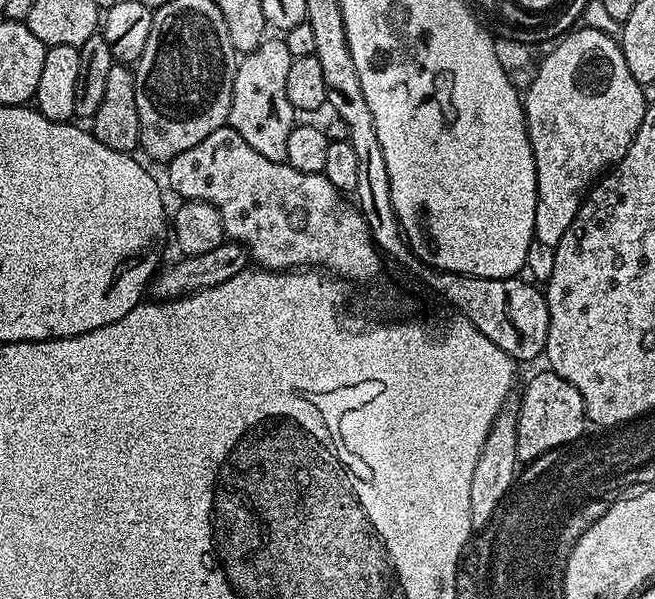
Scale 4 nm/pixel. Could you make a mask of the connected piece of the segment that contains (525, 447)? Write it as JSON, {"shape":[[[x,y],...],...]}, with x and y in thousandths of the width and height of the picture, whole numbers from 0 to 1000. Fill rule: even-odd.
{"shape":[[[829,619],[802,644],[800,656],[794,661],[794,674],[791,673],[788,766],[794,771],[818,768],[827,758],[856,748],[861,741],[875,741],[893,726],[895,696],[889,658],[882,658],[882,651],[876,651],[876,644],[870,644],[870,638],[864,638],[864,631],[858,631],[852,623]]]}

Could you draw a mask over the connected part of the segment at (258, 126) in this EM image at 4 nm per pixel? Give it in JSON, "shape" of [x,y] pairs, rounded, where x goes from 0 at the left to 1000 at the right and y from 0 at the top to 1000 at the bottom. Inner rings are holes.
{"shape":[[[405,63],[388,85],[374,87],[365,95],[357,124],[357,157],[347,212],[369,224],[369,230],[376,230],[376,237],[382,237],[382,244],[388,244],[388,250],[394,250],[400,264],[412,264],[412,270],[437,269],[437,237],[443,232],[443,224],[455,200],[455,189],[447,180],[443,164],[437,164],[437,122],[443,119],[447,98],[434,65]]]}

